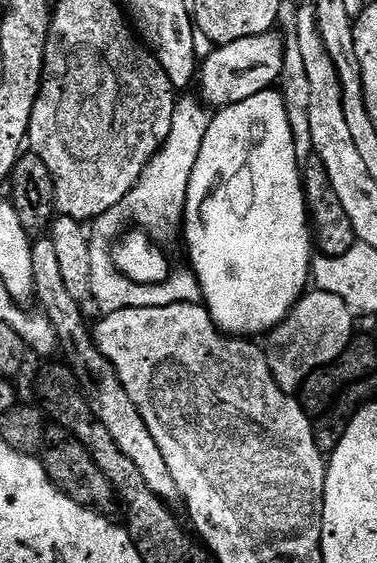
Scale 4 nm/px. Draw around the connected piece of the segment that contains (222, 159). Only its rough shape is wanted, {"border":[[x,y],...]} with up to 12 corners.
{"border":[[282,93],[212,116],[187,192],[215,328],[266,335],[311,281]]}

